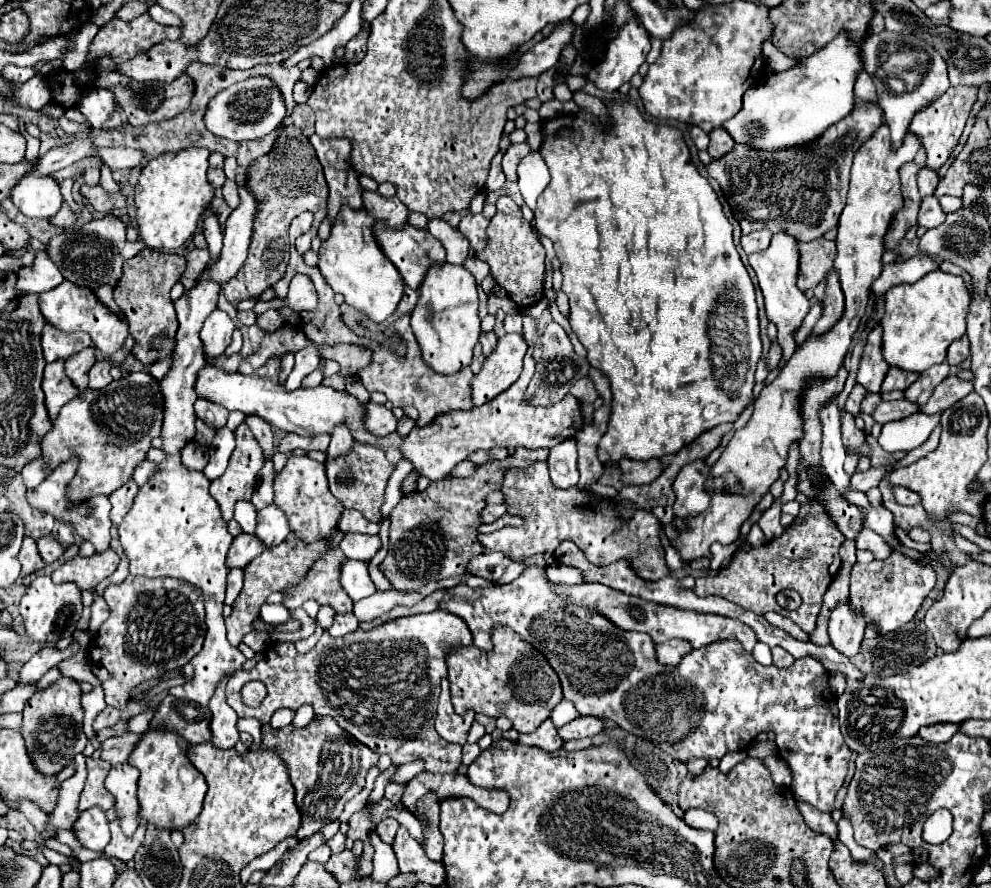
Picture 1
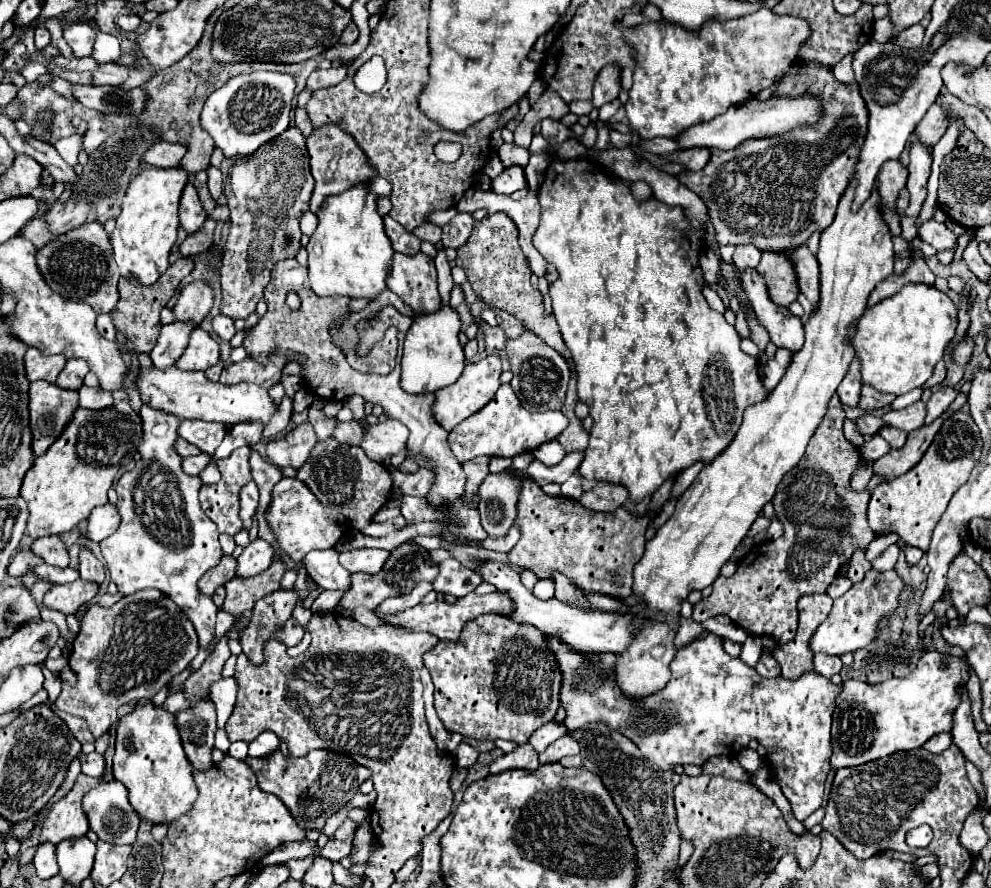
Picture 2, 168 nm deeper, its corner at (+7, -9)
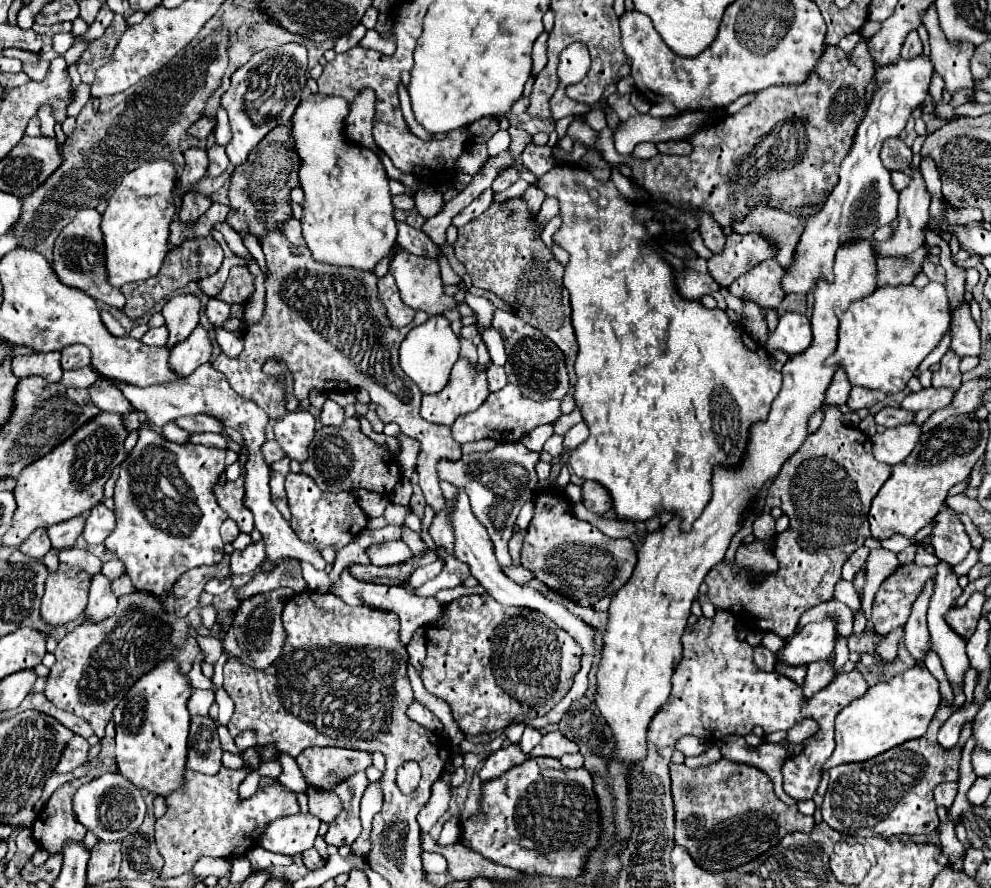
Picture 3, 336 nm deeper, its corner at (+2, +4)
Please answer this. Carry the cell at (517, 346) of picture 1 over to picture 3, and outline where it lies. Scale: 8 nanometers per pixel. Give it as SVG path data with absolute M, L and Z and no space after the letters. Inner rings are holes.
M460 357L460 359L456 361L454 369L452 369L452 375L450 375L448 385L446 385L440 393L424 395L424 397L422 397L420 415L422 415L426 421L432 421L432 423L452 425L458 415L476 411L476 409L486 401L488 395L490 395L490 389L488 389L486 369L478 369L476 363L470 363L466 357Z

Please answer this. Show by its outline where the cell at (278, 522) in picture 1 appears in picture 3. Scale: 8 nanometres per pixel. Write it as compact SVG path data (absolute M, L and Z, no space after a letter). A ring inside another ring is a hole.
M264 541L250 543L246 549L234 551L234 553L230 555L232 575L238 575L238 573L254 573L264 559L266 559Z

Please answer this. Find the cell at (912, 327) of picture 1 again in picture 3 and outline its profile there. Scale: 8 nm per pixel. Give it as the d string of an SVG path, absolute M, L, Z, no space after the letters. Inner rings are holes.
M928 283L924 289L918 289L914 285L878 287L872 295L854 301L850 309L842 313L838 349L830 357L830 363L838 363L840 367L844 367L852 385L880 389L884 393L898 393L906 389L906 383L912 379L922 359L942 341L948 329L950 329L948 295L942 283Z

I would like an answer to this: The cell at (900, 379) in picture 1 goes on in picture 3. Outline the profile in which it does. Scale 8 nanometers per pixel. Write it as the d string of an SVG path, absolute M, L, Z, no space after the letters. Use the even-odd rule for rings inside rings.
M860 385L852 387L850 391L850 399L848 399L848 407L850 409L864 409L864 407L872 407L880 401L884 401L886 395L874 389L860 389Z

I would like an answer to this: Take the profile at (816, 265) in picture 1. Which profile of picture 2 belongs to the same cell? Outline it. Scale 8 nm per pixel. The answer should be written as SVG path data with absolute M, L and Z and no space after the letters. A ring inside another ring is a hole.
M763 252L759 266L755 268L767 284L769 298L779 306L789 306L799 296L799 286L795 282L795 274L791 270L791 262L781 258L781 254Z

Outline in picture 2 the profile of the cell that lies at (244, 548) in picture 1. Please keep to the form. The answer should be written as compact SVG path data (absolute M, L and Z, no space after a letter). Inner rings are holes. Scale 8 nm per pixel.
M223 556L221 562L211 568L209 572L203 574L203 578L199 580L199 590L207 596L211 596L219 586L223 586L225 582L229 582L235 576L235 558L233 556Z

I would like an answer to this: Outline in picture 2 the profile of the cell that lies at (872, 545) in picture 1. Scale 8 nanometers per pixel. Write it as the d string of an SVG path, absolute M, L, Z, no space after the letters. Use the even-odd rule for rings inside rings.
M893 544L893 546L889 546L879 558L875 558L875 560L871 562L871 566L873 566L875 570L893 570L893 566L895 566L895 562L897 562L897 556L899 556L899 548Z

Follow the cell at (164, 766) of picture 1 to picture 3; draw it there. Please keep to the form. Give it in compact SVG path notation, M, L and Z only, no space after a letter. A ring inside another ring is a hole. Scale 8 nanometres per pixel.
M174 659L162 661L156 669L138 679L126 693L126 697L114 709L116 723L116 765L118 771L138 789L146 789L154 795L168 797L172 791L178 791L186 785L184 769L188 761L188 729L190 729L190 713L186 701L190 697L188 677L178 671L178 663Z

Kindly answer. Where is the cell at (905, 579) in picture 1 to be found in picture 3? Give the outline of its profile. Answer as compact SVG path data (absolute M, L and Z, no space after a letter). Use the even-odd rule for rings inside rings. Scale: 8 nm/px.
M826 617L820 623L808 623L780 649L778 661L786 665L808 665L826 659L832 655L838 639L840 633L836 617Z

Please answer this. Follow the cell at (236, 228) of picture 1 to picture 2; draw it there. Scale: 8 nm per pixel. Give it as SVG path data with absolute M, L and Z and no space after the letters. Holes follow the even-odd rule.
M197 280L181 290L179 300L173 306L173 316L175 320L191 322L193 326L199 326L201 320L209 314L211 304L213 304L211 286Z

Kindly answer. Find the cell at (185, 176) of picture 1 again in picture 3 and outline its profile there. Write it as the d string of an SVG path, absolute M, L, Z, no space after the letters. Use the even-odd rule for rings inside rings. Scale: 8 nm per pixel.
M158 159L130 171L110 197L108 207L102 213L102 233L106 245L106 269L114 287L154 277L160 271L164 257L170 251L168 235L170 223L176 215L174 187L174 165L170 161Z

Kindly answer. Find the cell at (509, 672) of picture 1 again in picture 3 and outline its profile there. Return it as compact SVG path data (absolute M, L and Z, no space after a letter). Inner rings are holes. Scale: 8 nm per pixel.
M464 595L464 597L458 597L454 599L452 603L446 605L446 613L444 613L444 619L432 623L426 627L426 649L428 649L428 657L424 661L424 669L420 673L422 681L424 681L424 687L444 699L450 707L452 707L452 713L454 713L454 719L456 723L460 725L460 729L466 733L466 735L478 735L478 733L492 733L492 731L502 731L506 725L510 725L512 721L516 721L520 717L520 721L530 721L534 717L542 717L546 715L566 693L568 689L572 687L572 677L574 673L580 669L580 645L564 631L560 629L556 623L552 623L546 615L542 613L536 613L536 611L530 611L530 609L514 609L514 607L504 607L500 605L498 601L494 601L492 597L488 595Z

